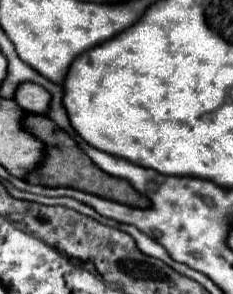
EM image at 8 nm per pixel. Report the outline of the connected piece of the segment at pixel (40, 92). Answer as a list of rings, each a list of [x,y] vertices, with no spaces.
[[[22,83],[16,91],[16,103],[26,113],[46,115],[50,109],[50,93],[36,83]]]

